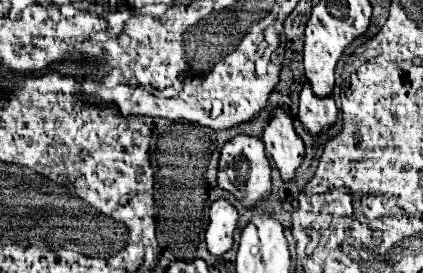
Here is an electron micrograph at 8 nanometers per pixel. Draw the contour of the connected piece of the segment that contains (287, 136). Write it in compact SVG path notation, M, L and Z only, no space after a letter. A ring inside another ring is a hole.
M275 108L271 112L271 120L263 132L263 142L265 150L273 156L281 178L289 182L305 156L305 146L299 134L295 132L293 118L287 116L283 108Z

